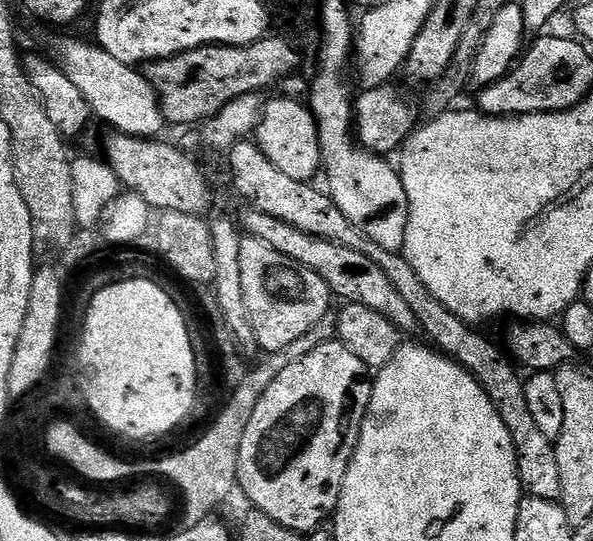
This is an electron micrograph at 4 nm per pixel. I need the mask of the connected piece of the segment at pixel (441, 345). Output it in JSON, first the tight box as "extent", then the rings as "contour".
{"extent":[226,138,562,500],"contour":[[[251,138],[234,144],[227,152],[226,158],[228,158],[228,167],[232,170],[232,183],[236,186],[237,193],[248,202],[249,208],[266,213],[270,217],[278,217],[280,221],[294,225],[294,229],[302,229],[302,233],[332,239],[335,243],[342,243],[346,247],[362,248],[365,255],[372,257],[372,260],[386,273],[386,277],[394,281],[394,289],[402,293],[406,305],[414,309],[414,317],[418,317],[420,322],[420,331],[429,339],[425,340],[440,354],[448,356],[461,367],[465,367],[476,378],[478,385],[482,385],[486,397],[494,401],[494,409],[498,409],[498,417],[502,417],[506,430],[510,432],[510,441],[514,441],[521,488],[533,499],[559,500],[562,493],[562,480],[558,473],[556,445],[554,440],[542,434],[542,429],[538,429],[530,409],[526,406],[524,379],[519,375],[521,372],[517,364],[480,332],[483,330],[454,317],[454,313],[450,313],[450,309],[446,309],[446,305],[442,305],[442,301],[438,301],[438,297],[434,297],[434,293],[430,293],[430,289],[422,285],[418,273],[410,269],[403,254],[380,247],[371,241],[366,242],[364,236],[353,227],[351,219],[344,216],[342,209],[332,200],[327,190],[320,188],[319,191],[318,188],[312,187],[316,185],[311,182],[303,183],[282,173],[282,169],[278,169],[278,165],[274,165],[270,157],[266,157],[259,143]]]}

